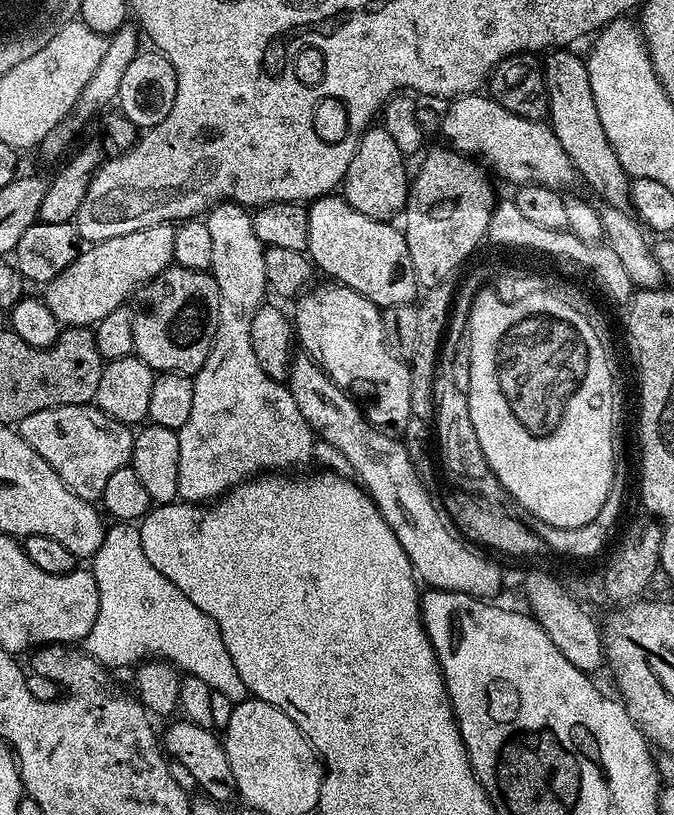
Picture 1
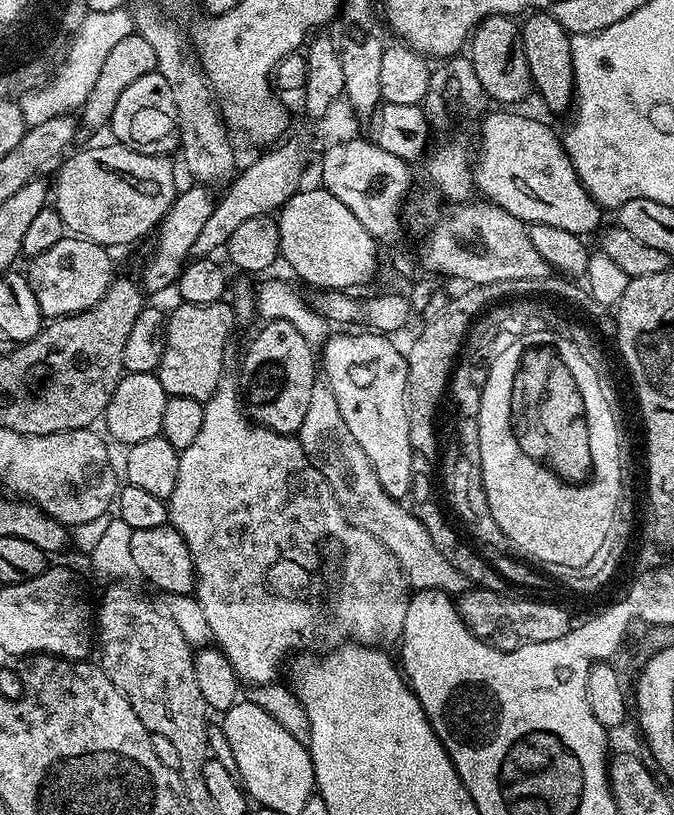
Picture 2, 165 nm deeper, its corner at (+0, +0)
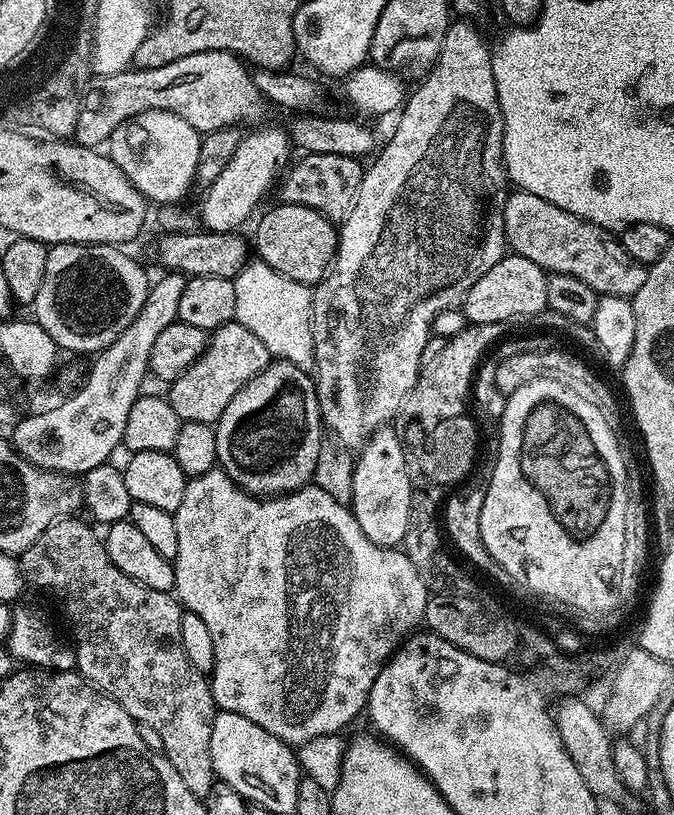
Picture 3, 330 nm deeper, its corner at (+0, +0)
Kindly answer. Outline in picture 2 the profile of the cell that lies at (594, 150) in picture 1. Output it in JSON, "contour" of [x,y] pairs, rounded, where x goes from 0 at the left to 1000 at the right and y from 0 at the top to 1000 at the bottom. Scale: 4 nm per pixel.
{"contour":[[[791,13],[776,21],[777,31],[769,34],[772,55],[786,81],[789,106],[794,117],[807,121],[807,128],[819,137],[837,137],[850,131],[855,117],[852,96],[852,71],[849,70],[849,44],[816,16]]]}

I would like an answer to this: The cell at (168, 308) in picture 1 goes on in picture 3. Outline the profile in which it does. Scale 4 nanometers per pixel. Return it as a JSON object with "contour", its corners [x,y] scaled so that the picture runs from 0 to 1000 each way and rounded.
{"contour":[[[353,395],[331,398],[309,413],[303,433],[261,466],[254,467],[246,488],[258,498],[258,508],[272,518],[300,518],[319,521],[329,503],[341,498],[341,488],[365,474],[401,444],[395,425],[365,400]]]}

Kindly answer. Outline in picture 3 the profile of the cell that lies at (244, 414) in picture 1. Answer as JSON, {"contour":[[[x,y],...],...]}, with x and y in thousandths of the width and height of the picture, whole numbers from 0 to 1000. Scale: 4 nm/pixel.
{"contour":[[[325,572],[280,588],[276,606],[270,606],[270,621],[264,621],[258,632],[264,645],[258,730],[277,750],[294,753],[294,758],[300,758],[300,763],[306,763],[306,769],[312,772],[312,784],[318,787],[318,817],[312,826],[312,838],[322,870],[359,876],[359,881],[371,881],[371,886],[380,886],[383,891],[389,891],[389,896],[407,901],[407,906],[435,915],[453,913],[466,906],[509,899],[509,893],[533,874],[536,877],[542,872],[555,832],[561,832],[571,815],[582,809],[582,801],[625,769],[629,760],[638,728],[620,699],[614,699],[605,681],[596,675],[562,672],[559,667],[549,665],[549,660],[537,655],[537,645],[531,645],[521,622],[490,611],[484,601],[453,596],[418,609],[372,609],[353,598]]]}

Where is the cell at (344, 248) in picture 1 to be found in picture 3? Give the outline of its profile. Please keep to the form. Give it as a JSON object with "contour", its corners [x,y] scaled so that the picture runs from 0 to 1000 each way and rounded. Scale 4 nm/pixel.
{"contour":[[[409,248],[409,252],[387,267],[381,269],[380,275],[380,299],[377,294],[377,309],[384,319],[395,321],[398,329],[415,334],[424,341],[430,341],[435,348],[447,351],[467,351],[475,347],[487,333],[487,325],[493,323],[499,310],[499,291],[501,280],[485,265],[479,265],[472,258],[460,258],[460,253],[447,250],[424,250]]]}

